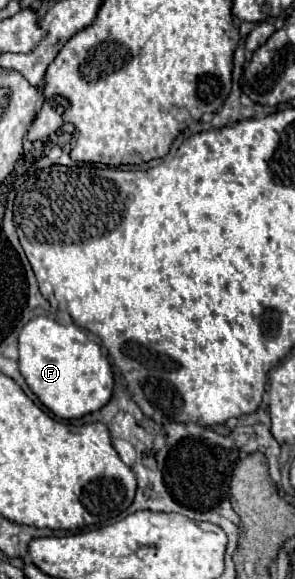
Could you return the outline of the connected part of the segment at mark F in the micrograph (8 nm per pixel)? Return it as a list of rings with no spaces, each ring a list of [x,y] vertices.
[[[45,315],[31,319],[19,335],[19,369],[39,401],[61,419],[99,411],[113,395],[111,365],[97,341],[77,325],[61,325]]]

